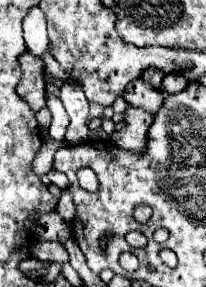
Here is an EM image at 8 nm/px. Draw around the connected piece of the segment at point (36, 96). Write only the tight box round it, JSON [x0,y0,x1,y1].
[16,51,46,111]

